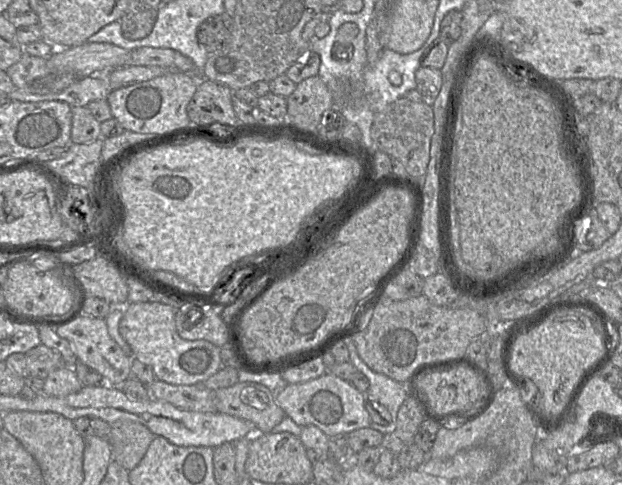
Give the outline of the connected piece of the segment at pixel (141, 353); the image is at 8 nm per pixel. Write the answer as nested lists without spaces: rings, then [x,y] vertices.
[[[160,302],[127,303],[119,332],[135,357],[152,367],[155,379],[172,385],[201,385],[223,367],[221,347],[202,339],[181,338],[176,330],[175,314],[176,308]]]

